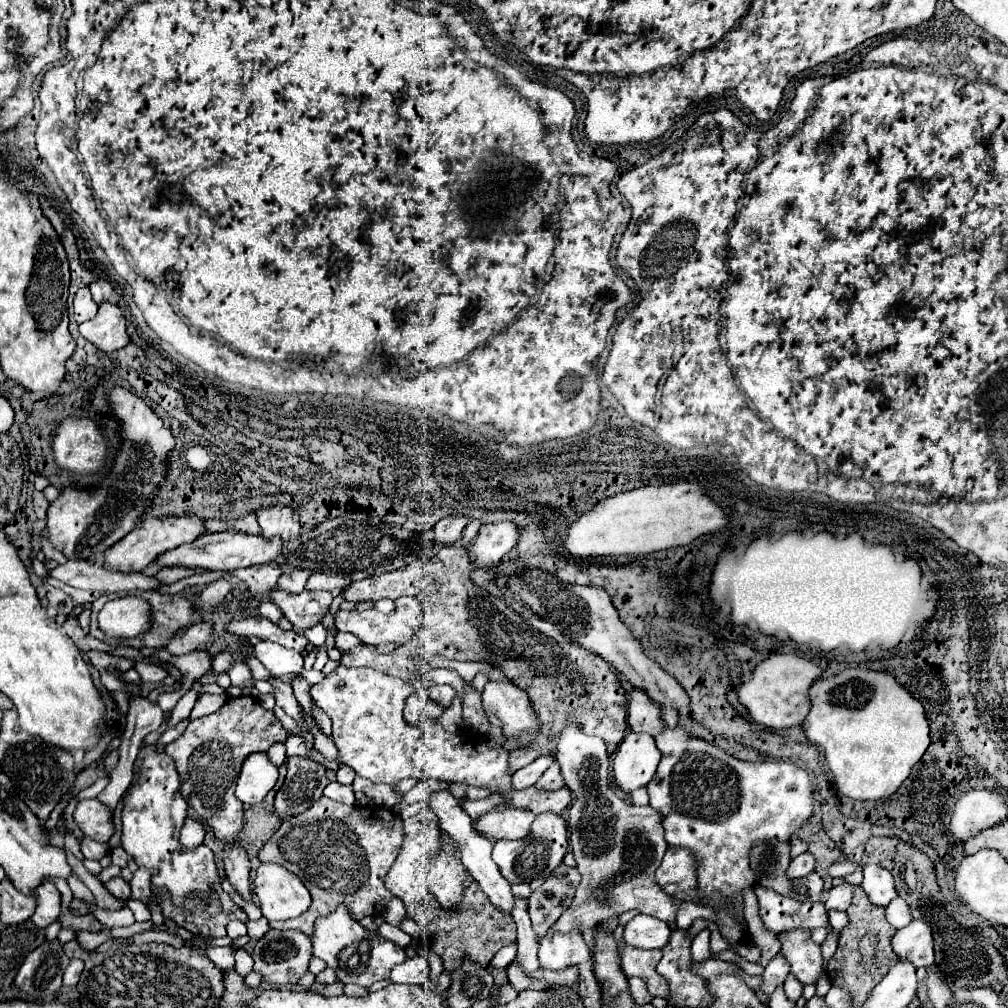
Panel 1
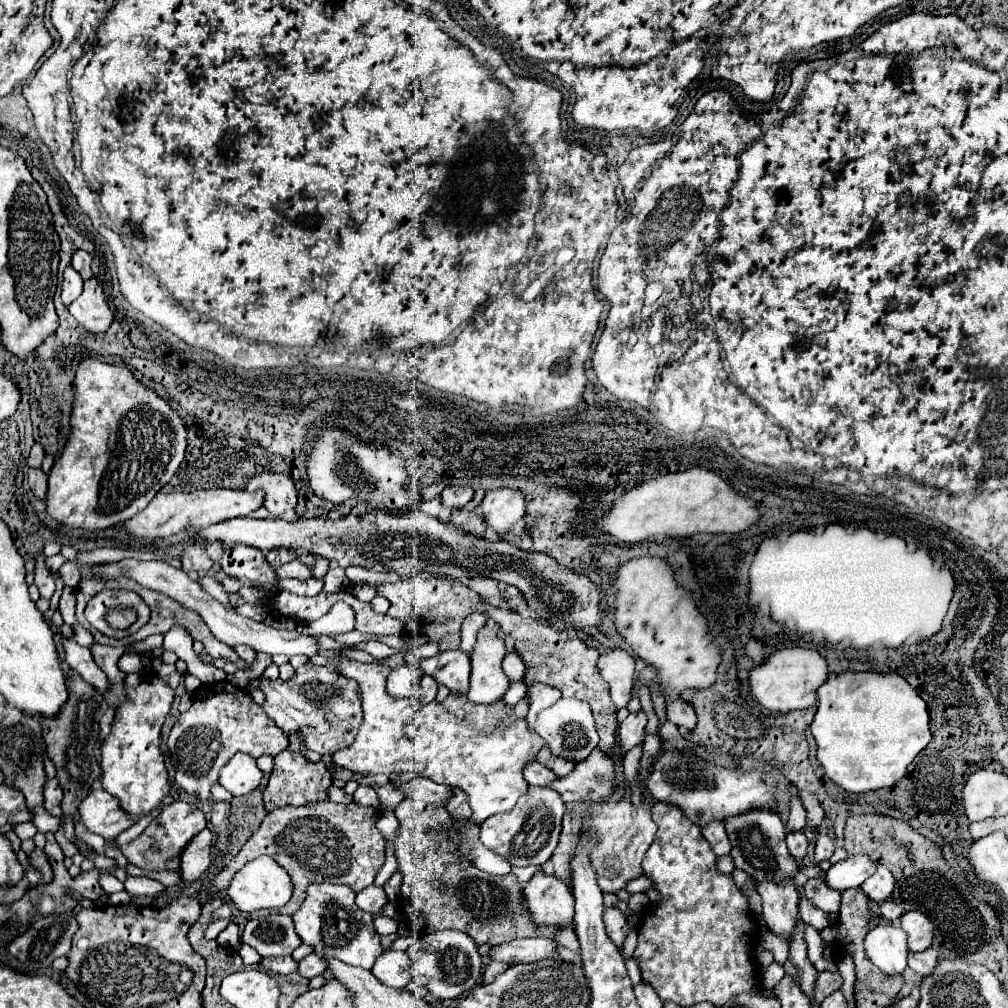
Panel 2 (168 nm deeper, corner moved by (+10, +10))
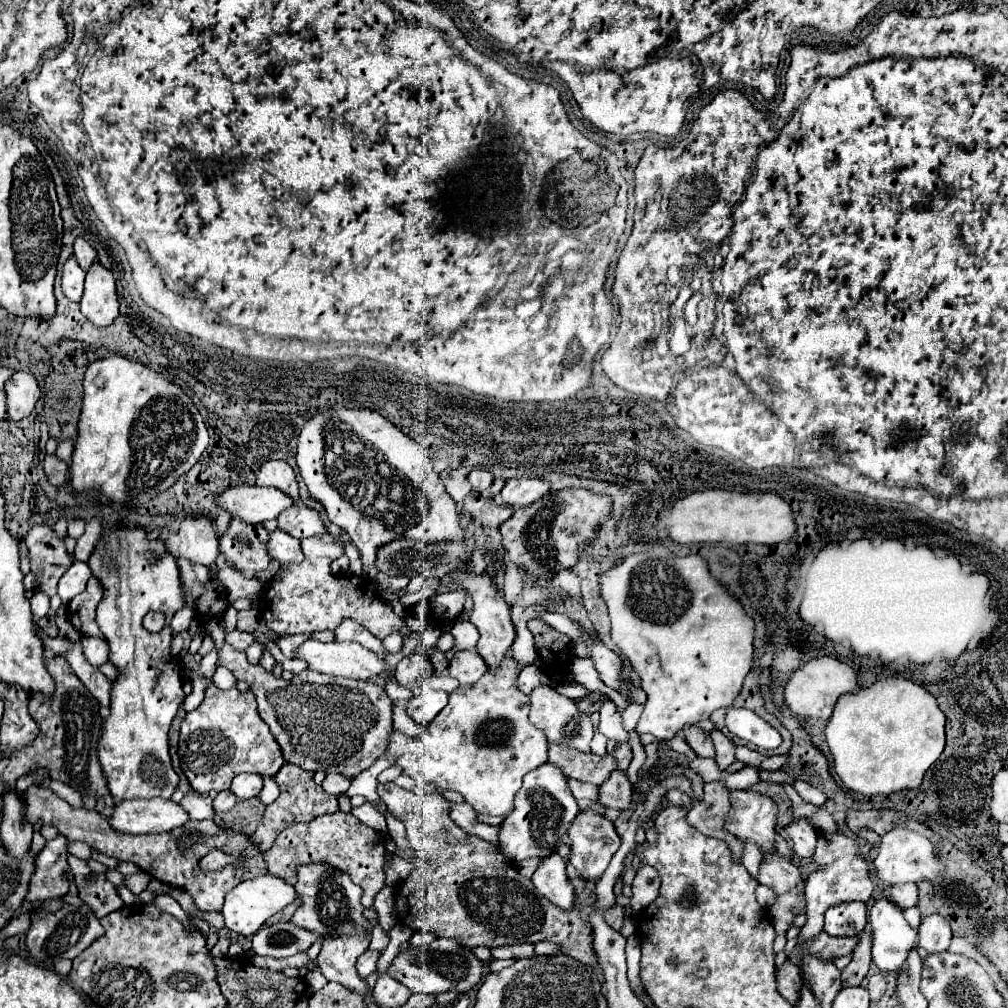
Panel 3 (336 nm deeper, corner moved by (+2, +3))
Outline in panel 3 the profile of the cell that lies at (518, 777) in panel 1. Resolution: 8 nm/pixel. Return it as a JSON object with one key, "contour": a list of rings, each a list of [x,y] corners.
{"contour":[[[569,779],[569,789],[577,801],[595,801],[597,799],[597,785],[583,783],[577,779]]]}

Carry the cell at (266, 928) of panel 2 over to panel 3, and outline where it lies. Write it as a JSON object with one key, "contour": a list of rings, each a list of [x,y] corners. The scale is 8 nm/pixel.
{"contour":[[[289,921],[271,927],[261,927],[253,935],[251,949],[263,957],[283,959],[307,951],[315,941],[317,941],[317,933],[305,931]]]}

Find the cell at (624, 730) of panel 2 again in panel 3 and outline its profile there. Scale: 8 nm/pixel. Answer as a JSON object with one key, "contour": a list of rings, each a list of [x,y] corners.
{"contour":[[[669,549],[629,555],[601,577],[601,595],[609,607],[611,639],[631,661],[647,693],[637,733],[663,733],[663,741],[667,741],[685,725],[709,719],[715,709],[731,707],[753,665],[755,625],[737,599],[709,575],[707,563],[699,555],[675,557]]]}

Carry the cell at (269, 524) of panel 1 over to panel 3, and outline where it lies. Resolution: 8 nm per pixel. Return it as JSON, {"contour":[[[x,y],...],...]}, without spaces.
{"contour":[[[265,461],[259,469],[257,485],[259,487],[275,487],[275,489],[283,491],[285,495],[293,497],[295,507],[301,505],[295,471],[285,461]]]}

